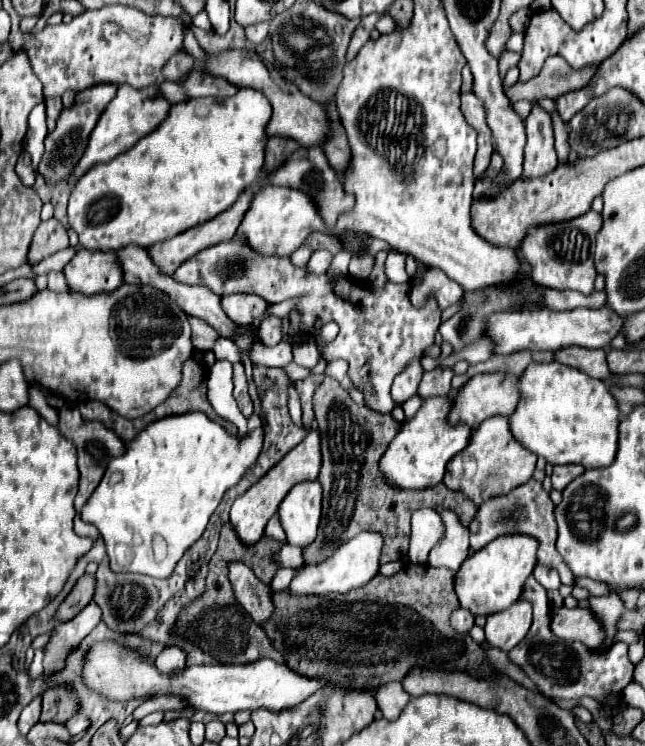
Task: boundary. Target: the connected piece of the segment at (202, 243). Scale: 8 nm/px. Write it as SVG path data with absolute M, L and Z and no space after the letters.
M246 188L242 192L242 196L238 198L238 202L234 204L234 208L228 208L226 212L222 212L222 216L216 216L214 220L208 220L206 224L200 224L198 228L190 228L190 232L182 232L182 236L174 236L174 240L166 240L162 244L152 244L150 248L146 248L146 252L150 254L152 262L160 268L162 274L172 274L182 262L186 262L190 256L202 252L202 248L210 248L214 244L220 244L222 240L230 240L244 216L244 212L248 210L252 200L252 188Z

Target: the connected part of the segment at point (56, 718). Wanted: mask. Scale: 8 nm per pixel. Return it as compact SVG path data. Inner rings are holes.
M50 688L50 690L46 690L42 694L40 720L42 722L58 722L58 724L64 724L76 712L76 706L78 706L76 700L66 690Z

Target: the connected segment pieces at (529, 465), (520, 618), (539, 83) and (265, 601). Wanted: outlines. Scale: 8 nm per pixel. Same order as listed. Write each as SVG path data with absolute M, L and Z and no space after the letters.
M492 416L472 432L470 444L450 460L448 478L444 478L444 484L450 490L462 492L478 506L482 500L490 500L490 496L502 496L518 488L518 484L526 484L526 480L532 478L534 466L536 456L512 436L508 418Z
M516 602L512 608L494 612L488 616L488 622L484 626L486 642L492 648L500 648L504 652L510 652L516 644L524 640L532 624L532 608L528 602Z
M550 56L536 78L528 80L526 84L524 82L514 84L506 94L512 102L516 100L536 102L538 98L544 98L544 96L556 100L558 96L570 90L584 88L596 70L598 66L576 70L576 68L570 68L566 60L562 60L562 56Z
M242 562L230 564L228 578L234 588L236 600L244 606L244 610L254 618L256 624L264 624L274 610L272 600L270 600L270 594L272 594L270 588L262 584L254 576L254 572Z

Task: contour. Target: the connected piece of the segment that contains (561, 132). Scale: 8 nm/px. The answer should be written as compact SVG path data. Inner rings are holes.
M558 110L552 112L552 122L554 122L554 134L556 134L556 152L558 152L558 160L560 164L568 164L568 154L570 154L570 146L568 146L568 128L562 122Z

